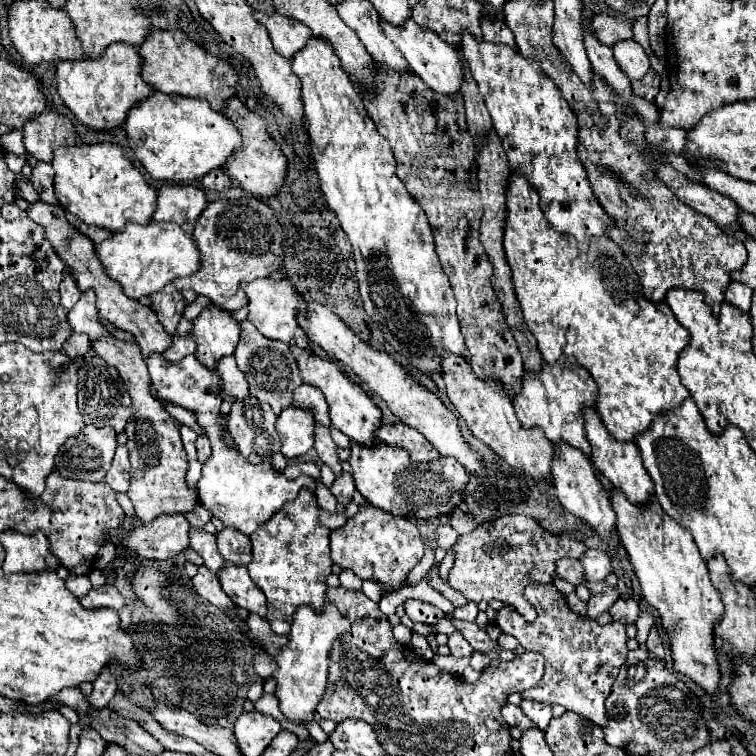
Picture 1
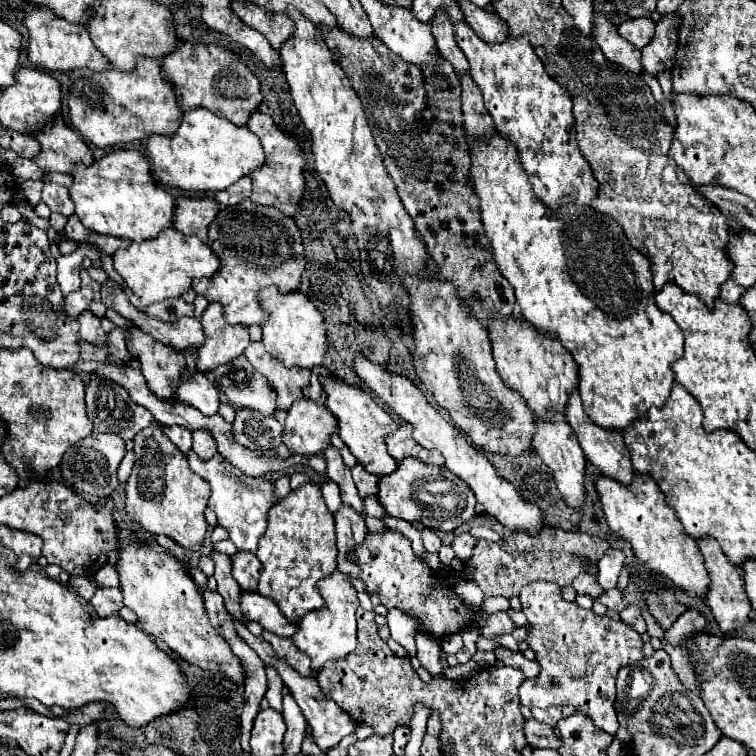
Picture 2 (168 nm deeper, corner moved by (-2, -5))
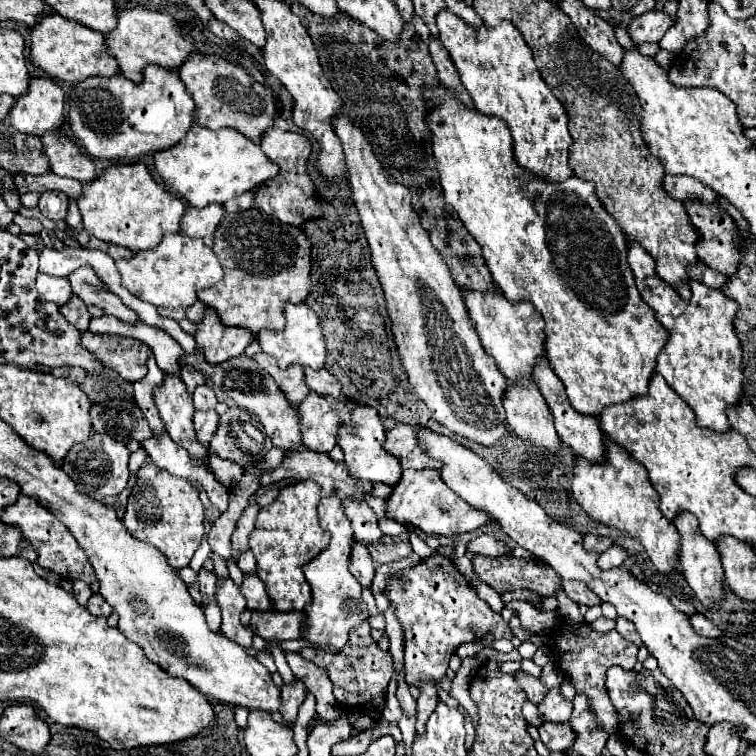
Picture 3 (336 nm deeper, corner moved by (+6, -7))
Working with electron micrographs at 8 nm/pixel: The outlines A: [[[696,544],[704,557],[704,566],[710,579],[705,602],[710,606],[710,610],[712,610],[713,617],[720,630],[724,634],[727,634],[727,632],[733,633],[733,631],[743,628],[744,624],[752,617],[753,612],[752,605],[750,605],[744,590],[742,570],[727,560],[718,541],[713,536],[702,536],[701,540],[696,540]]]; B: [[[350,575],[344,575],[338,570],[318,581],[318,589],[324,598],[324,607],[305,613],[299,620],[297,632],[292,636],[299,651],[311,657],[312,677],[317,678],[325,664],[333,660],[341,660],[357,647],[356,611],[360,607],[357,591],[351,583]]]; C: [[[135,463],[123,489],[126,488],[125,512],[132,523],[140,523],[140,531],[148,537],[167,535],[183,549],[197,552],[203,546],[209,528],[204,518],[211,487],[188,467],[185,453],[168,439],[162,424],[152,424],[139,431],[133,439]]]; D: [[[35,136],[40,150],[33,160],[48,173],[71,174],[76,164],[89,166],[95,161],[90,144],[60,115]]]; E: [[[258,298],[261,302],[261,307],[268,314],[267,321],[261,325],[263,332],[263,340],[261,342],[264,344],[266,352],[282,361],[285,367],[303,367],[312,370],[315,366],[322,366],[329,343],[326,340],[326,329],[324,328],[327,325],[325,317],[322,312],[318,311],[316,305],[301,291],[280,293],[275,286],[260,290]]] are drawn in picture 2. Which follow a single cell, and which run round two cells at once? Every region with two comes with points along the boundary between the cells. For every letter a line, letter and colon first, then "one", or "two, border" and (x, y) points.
A: one
B: one
C: one
D: one
E: one

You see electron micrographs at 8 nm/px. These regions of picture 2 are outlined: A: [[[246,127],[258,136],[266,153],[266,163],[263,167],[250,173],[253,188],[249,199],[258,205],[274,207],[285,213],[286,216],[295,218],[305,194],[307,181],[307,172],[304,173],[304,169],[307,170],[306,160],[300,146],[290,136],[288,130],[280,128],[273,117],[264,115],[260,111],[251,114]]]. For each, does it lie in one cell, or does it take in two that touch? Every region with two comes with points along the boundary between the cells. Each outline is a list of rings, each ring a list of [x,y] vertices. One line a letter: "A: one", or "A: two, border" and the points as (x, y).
A: one

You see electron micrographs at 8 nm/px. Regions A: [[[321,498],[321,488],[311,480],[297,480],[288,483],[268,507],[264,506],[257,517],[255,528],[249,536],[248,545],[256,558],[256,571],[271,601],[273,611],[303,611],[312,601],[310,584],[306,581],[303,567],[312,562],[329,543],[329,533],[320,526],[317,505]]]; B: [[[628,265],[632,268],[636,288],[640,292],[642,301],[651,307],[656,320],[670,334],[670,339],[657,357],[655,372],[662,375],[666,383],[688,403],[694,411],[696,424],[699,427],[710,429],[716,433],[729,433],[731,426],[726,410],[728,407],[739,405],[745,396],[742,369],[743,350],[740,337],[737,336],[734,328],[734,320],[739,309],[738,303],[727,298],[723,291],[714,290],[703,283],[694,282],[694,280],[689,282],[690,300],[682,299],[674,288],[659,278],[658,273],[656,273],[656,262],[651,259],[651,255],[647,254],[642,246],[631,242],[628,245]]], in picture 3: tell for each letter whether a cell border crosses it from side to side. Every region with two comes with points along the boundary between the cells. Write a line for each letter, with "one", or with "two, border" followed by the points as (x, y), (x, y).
A: one
B: one

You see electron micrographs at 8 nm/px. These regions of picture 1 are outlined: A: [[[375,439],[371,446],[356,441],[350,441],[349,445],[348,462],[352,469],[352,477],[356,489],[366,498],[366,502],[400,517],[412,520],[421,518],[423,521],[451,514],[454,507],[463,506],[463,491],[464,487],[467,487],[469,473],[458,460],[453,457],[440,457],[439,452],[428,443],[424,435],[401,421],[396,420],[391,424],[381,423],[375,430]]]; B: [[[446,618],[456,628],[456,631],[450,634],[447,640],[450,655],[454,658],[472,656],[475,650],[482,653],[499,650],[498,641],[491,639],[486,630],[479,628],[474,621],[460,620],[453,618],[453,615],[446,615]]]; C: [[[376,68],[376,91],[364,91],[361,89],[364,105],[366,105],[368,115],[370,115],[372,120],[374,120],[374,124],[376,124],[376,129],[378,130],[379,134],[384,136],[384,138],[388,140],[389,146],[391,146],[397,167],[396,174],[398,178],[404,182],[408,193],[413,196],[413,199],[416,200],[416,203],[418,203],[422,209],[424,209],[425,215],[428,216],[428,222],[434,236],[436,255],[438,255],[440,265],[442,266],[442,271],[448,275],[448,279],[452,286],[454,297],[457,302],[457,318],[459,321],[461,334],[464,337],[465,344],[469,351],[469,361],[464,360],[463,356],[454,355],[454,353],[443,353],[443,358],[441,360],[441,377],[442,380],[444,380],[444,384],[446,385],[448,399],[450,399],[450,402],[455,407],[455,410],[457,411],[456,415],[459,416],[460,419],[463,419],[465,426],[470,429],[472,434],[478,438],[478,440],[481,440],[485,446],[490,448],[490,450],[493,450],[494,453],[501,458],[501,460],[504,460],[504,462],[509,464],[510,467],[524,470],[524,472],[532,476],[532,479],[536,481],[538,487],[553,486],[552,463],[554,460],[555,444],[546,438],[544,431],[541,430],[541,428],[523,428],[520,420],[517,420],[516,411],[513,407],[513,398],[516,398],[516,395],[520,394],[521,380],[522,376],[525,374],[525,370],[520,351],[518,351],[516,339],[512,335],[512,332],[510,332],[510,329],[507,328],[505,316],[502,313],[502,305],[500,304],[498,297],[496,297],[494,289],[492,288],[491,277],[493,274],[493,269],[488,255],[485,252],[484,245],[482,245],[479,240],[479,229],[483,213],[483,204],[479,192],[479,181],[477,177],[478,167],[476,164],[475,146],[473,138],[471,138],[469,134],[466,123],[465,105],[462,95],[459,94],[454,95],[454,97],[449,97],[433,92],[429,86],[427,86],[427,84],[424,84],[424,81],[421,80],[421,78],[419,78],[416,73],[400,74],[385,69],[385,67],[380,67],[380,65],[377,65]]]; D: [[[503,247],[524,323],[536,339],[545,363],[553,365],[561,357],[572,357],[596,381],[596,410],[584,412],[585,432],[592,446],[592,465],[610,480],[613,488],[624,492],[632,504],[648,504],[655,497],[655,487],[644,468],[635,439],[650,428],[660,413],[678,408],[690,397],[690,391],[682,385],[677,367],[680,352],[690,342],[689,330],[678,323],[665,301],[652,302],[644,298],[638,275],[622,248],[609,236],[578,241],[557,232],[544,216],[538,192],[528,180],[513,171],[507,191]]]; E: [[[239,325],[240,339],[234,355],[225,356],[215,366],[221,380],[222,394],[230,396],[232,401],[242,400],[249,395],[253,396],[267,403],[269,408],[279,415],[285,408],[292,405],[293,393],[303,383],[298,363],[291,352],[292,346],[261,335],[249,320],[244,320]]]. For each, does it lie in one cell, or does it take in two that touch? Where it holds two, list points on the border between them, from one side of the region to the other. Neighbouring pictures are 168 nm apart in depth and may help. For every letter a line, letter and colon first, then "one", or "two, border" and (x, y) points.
A: two, border (376, 440), (402, 447), (413, 461), (425, 462), (439, 457)
B: two, border (456, 631), (463, 636), (474, 650)
C: two, border (469, 361), (471, 369), (480, 378), (494, 380), (512, 399)
D: two, border (596, 409), (603, 425), (616, 439), (634, 442)
E: two, border (234, 355), (235, 364), (244, 374), (249, 394)

